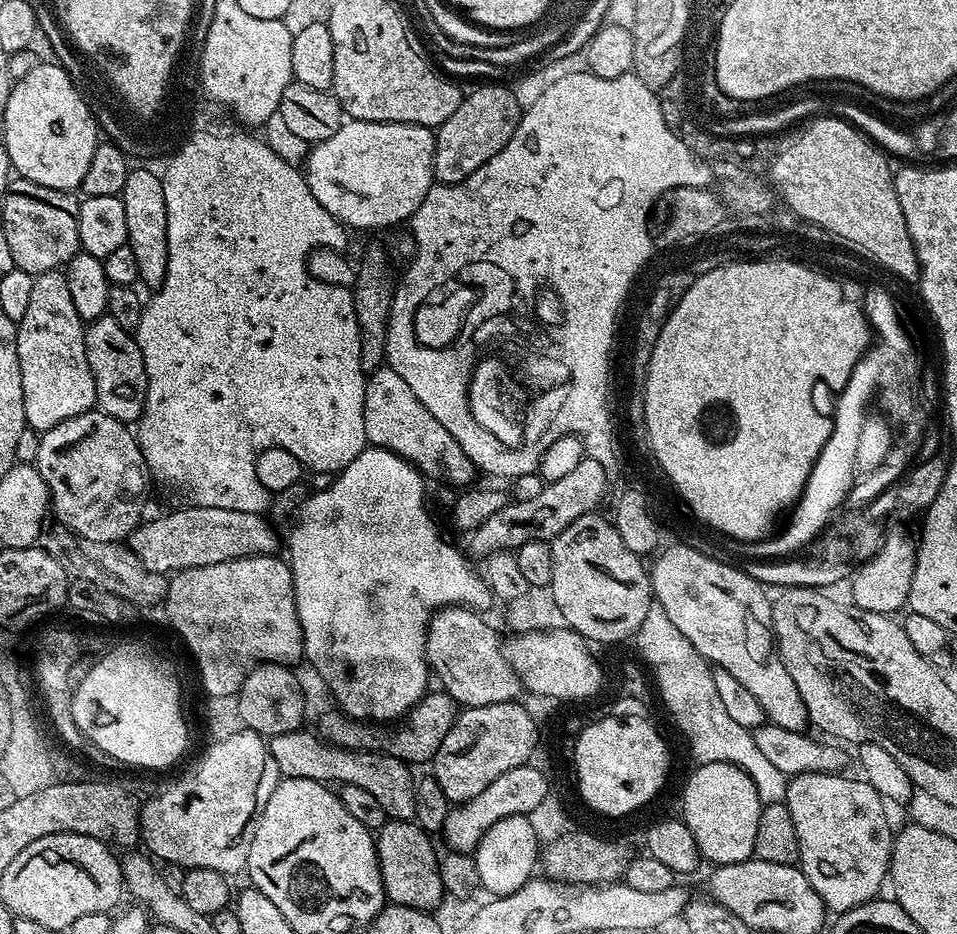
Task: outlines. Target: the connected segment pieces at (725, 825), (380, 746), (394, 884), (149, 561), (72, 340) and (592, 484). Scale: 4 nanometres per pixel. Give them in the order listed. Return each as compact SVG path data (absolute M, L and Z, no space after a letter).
M710 762L693 767L684 784L685 826L694 834L700 855L709 865L719 866L751 860L754 856L754 834L758 834L760 792L750 774L726 762Z
M432 690L425 695L424 699L412 709L407 719L403 721L403 724L405 724L401 732L392 732L387 736L380 729L383 727L373 726L363 720L355 720L353 716L348 716L345 712L339 710L321 714L318 732L323 739L336 748L349 748L355 752L379 750L387 752L389 756L398 757L399 760L403 760L409 766L427 765L438 750L438 746L442 746L442 738L446 738L450 726L454 726L457 715L458 705L456 701L443 690Z
M389 819L374 836L376 857L384 883L385 897L393 904L407 908L436 910L446 893L440 877L438 852L432 849L433 837L412 820Z
M214 506L180 507L184 508L177 512L168 512L157 520L145 519L126 541L132 553L142 562L142 566L146 566L151 572L175 574L185 572L188 568L214 566L218 562L230 562L247 556L271 556L277 551L279 544L281 547L282 536L272 529L273 521L267 515L246 510L218 510Z
M63 271L35 277L26 314L18 321L16 349L22 370L24 423L36 432L42 434L58 422L66 422L66 418L97 407L94 374L86 358L85 327L78 310L74 310L74 298L70 298Z
M587 458L578 462L578 466L563 475L557 481L545 483L542 494L538 498L526 498L525 500L513 499L497 510L491 518L486 518L482 526L478 526L470 533L472 540L473 557L487 558L492 552L515 550L531 540L551 541L552 537L562 534L570 522L578 518L595 513L608 488L609 469L601 466L597 460Z

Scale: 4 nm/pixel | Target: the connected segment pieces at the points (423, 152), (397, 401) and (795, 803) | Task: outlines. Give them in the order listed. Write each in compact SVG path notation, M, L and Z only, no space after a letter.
M345 119L340 129L330 138L311 145L302 171L310 186L310 194L318 198L334 219L352 228L388 228L391 224L411 221L412 215L422 206L429 188L434 183L432 163L436 133L431 128L417 124L394 122L370 122L369 120Z
M381 366L367 377L364 386L364 421L366 438L374 448L397 452L402 458L416 465L421 476L432 480L445 480L448 484L468 486L478 476L475 464L466 458L466 450L454 442L454 434L414 398L414 390L393 368Z
M803 772L789 779L786 798L782 803L790 810L790 818L794 818L794 830L798 830L798 850L800 851L798 867L801 872L806 874L810 886L814 886L814 890L820 896L820 901L824 904L825 909L827 909L829 913L839 914L841 912L848 912L851 908L857 908L858 906L867 904L869 900L877 899L877 897L881 895L880 887L882 887L883 884L885 887L886 881L890 876L888 864L892 860L894 828L888 825L890 816L889 813L885 811L885 799L878 794L878 790L874 790L874 786L870 786L867 780L863 778L851 780L848 774L837 774L834 772Z

